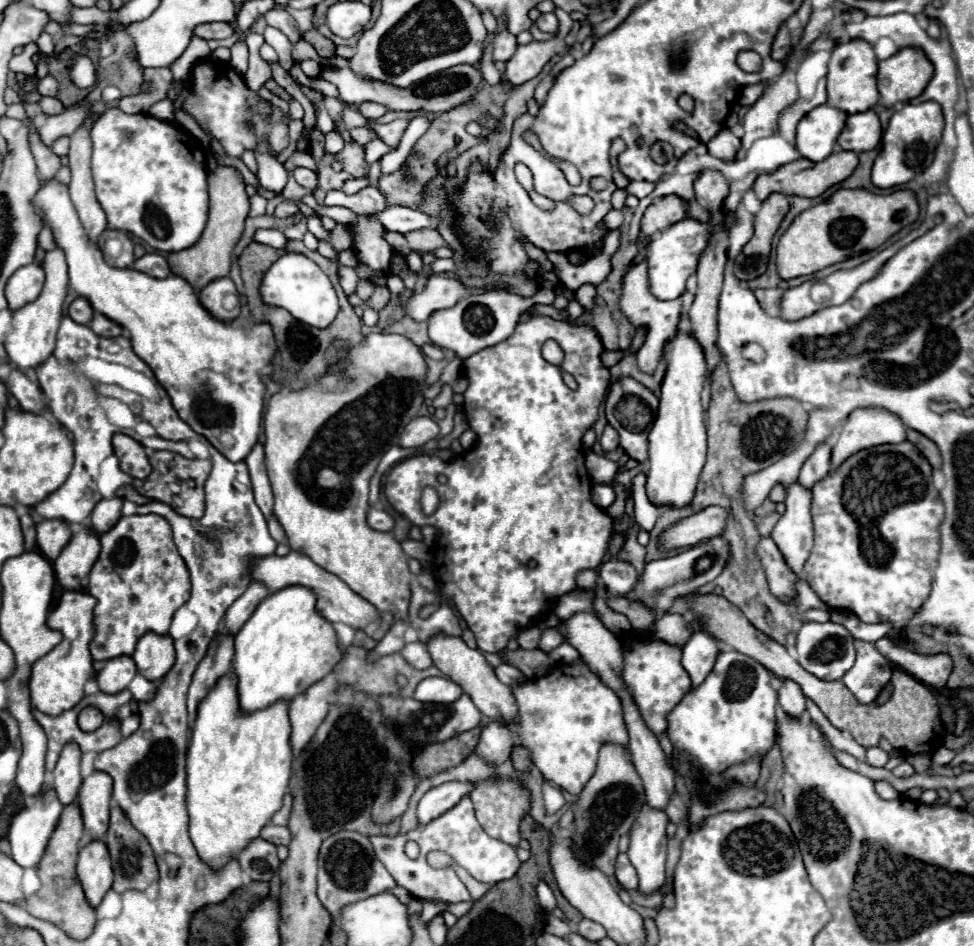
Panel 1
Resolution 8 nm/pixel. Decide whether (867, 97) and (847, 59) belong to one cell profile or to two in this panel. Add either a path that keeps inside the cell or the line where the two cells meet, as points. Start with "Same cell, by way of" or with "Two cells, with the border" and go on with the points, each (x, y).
Same cell, by way of (851, 78)

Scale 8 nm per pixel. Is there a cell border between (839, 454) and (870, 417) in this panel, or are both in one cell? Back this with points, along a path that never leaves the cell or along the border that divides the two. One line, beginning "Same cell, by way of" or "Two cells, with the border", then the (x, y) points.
Same cell, by way of (856, 434)

